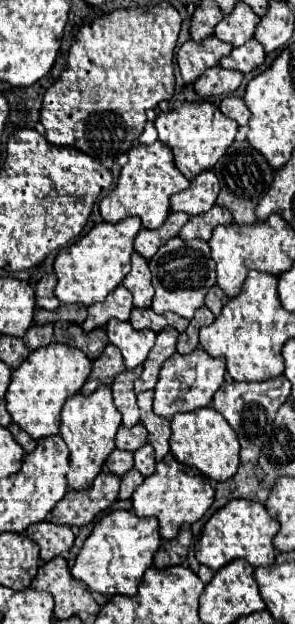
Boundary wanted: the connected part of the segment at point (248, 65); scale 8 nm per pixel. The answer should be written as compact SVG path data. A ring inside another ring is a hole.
M252 39L240 47L234 47L228 57L222 57L220 65L224 65L224 69L236 69L242 73L250 73L254 67L262 65L264 59L266 59L264 47L260 45L260 41Z

